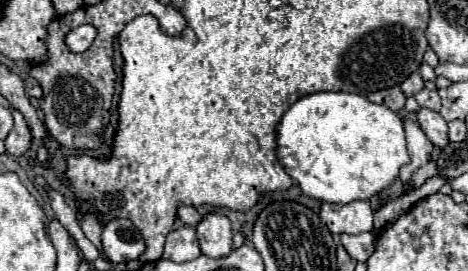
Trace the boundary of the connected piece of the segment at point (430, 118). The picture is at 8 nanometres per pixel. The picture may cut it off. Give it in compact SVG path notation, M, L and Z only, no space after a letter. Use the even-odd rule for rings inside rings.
M422 107L418 111L418 123L422 127L422 131L426 133L426 137L432 141L434 147L444 149L450 141L448 141L448 123L444 121L444 117L436 111L430 111L426 107Z

